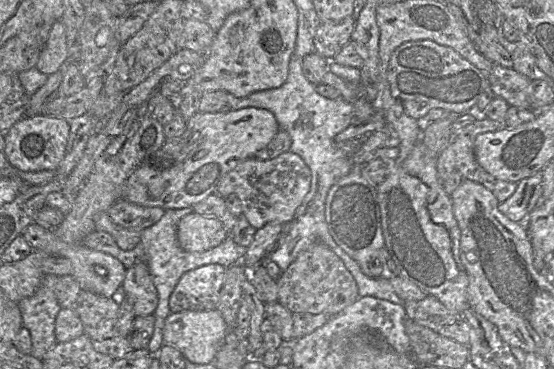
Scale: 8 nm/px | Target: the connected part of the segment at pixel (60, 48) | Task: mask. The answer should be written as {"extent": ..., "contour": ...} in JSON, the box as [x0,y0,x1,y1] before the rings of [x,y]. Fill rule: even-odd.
{"extent":[36,20,68,75],"contour":[[[58,20],[52,24],[36,66],[41,72],[50,75],[62,69],[68,60],[66,27],[61,20]]]}

